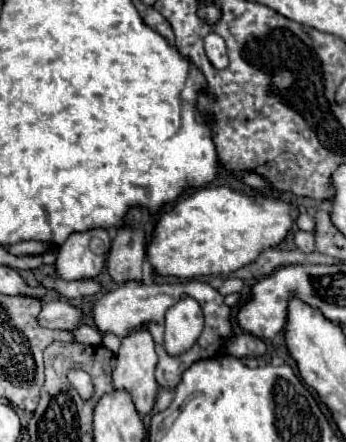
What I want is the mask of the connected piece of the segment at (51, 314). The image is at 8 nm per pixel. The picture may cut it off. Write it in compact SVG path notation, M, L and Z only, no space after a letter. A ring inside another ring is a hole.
M47 301L43 303L43 309L37 321L41 323L41 327L47 327L47 329L73 329L81 321L81 311L69 303Z

